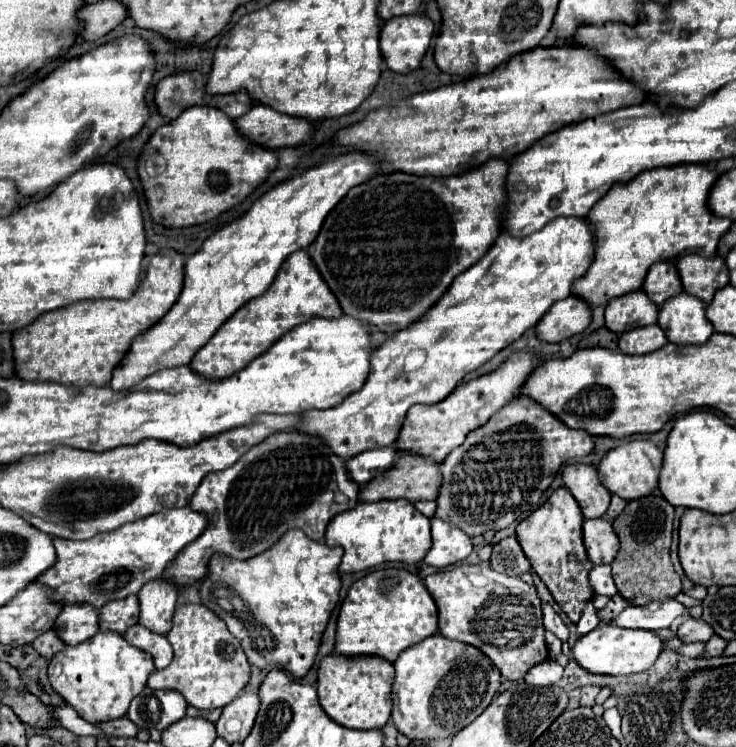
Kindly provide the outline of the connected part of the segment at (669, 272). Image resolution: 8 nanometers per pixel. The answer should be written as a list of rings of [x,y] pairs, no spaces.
[[[672,262],[652,264],[652,268],[648,270],[648,276],[644,280],[642,290],[658,306],[662,306],[668,298],[680,294],[682,284],[680,284],[680,276],[676,272],[676,266]]]

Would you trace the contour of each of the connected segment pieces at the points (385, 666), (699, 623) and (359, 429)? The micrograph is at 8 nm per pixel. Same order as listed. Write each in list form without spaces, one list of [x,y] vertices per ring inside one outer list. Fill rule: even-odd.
[[[332,652],[318,666],[318,698],[324,712],[338,724],[354,730],[378,730],[390,720],[392,712],[392,662],[380,656],[340,656]]]
[[[688,618],[678,628],[678,638],[682,642],[708,642],[714,636],[714,628],[702,618]]]
[[[556,218],[550,220],[540,232],[528,234],[524,238],[510,236],[506,230],[500,232],[496,244],[492,244],[484,258],[472,264],[468,272],[456,276],[452,288],[448,288],[444,294],[444,300],[440,300],[440,304],[436,304],[436,308],[432,308],[432,312],[428,312],[420,324],[412,324],[412,328],[396,332],[396,336],[390,336],[372,354],[372,376],[368,376],[368,384],[364,384],[356,396],[344,398],[344,402],[340,402],[336,408],[328,408],[324,412],[308,412],[308,416],[302,416],[304,422],[296,430],[322,436],[324,442],[344,460],[364,450],[394,444],[410,406],[436,404],[444,400],[444,396],[456,388],[466,372],[476,370],[504,346],[518,340],[528,328],[536,326],[556,300],[568,298],[572,294],[572,284],[588,272],[592,260],[594,244],[590,222],[586,218]]]

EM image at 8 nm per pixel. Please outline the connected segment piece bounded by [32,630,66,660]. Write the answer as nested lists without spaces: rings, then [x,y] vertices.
[[[48,630],[48,632],[42,632],[34,642],[32,646],[36,648],[36,652],[40,652],[44,658],[52,658],[56,652],[60,652],[60,648],[64,648],[66,644],[60,640],[60,636],[54,632],[54,630]]]

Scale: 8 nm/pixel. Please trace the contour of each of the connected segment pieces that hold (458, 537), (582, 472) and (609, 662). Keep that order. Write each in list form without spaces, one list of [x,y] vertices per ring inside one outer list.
[[[432,518],[432,548],[424,562],[436,568],[444,568],[462,562],[472,552],[472,538],[440,518]]]
[[[568,464],[562,472],[566,488],[578,500],[584,518],[602,518],[610,504],[610,492],[602,486],[590,464]]]
[[[600,624],[598,628],[594,628],[576,642],[576,646],[572,648],[572,656],[588,672],[618,676],[618,674],[634,674],[648,670],[660,656],[662,648],[664,648],[662,638],[652,630],[642,630],[642,628],[632,630],[632,628],[620,628],[616,624]]]

